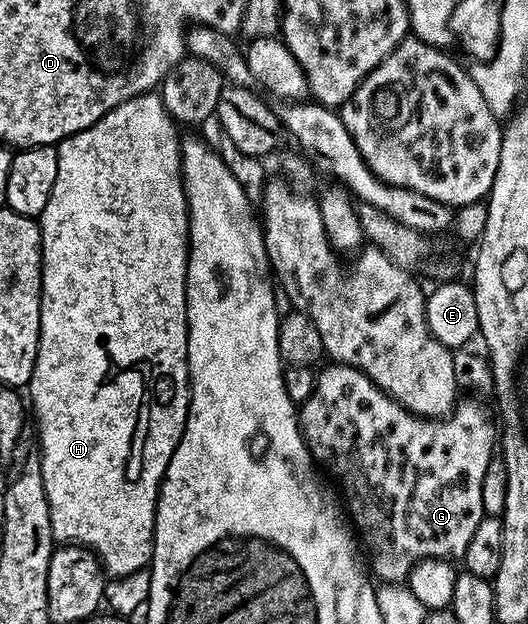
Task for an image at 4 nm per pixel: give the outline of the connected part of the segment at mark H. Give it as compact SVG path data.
M149 91L140 93L137 97L126 99L118 107L114 107L98 123L70 135L66 140L56 146L58 155L58 179L54 179L54 191L50 191L50 199L46 203L44 210L40 212L38 224L40 226L40 254L42 263L42 279L40 280L40 346L36 352L36 362L34 371L29 379L26 392L32 396L30 409L36 412L36 417L40 420L40 470L42 479L46 487L46 495L50 503L50 519L52 520L52 535L57 542L71 543L73 545L83 545L86 549L91 549L100 558L104 572L109 578L115 579L125 577L131 573L138 572L139 569L148 569L152 559L152 540L156 534L156 500L160 498L160 484L164 482L164 472L178 447L181 435L184 434L184 424L188 418L188 316L186 315L186 267L188 266L188 204L184 194L184 180L180 174L180 142L181 134L176 134L178 130L177 122L172 120L171 115L166 111L164 101L160 98L159 92Z

